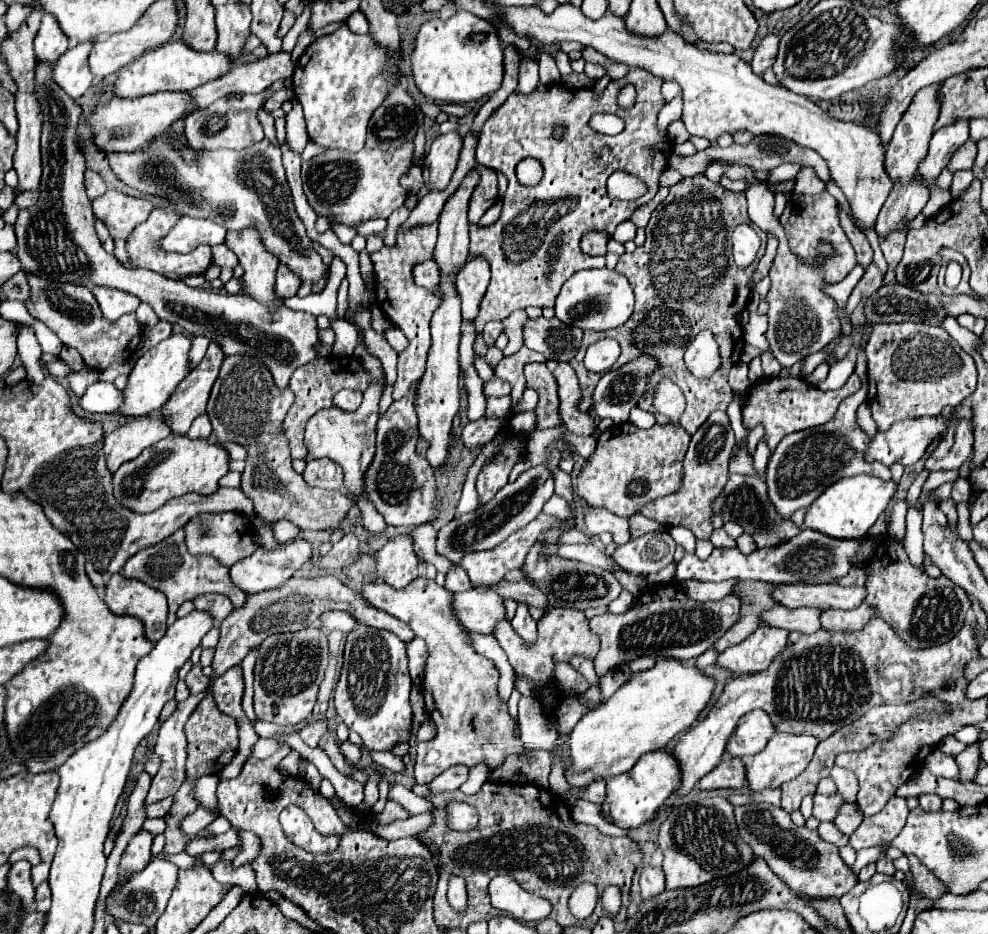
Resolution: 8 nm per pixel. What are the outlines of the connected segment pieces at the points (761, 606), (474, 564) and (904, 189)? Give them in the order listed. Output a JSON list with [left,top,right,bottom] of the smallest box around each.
[[712,581,774,653],[460,513,562,589],[878,177,930,237]]

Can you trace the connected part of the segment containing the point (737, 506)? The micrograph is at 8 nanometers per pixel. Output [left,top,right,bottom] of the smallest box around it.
[714,473,802,549]

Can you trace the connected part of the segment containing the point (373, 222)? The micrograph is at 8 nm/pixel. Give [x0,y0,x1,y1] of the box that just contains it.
[354,219,386,237]

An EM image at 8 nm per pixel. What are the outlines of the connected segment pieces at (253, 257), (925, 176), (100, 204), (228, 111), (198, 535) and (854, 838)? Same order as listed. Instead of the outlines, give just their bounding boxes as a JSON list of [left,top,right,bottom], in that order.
[[226,227,280,309],[916,121,968,187],[92,191,154,269],[186,81,282,149],[186,513,258,567],[850,797,906,851]]

